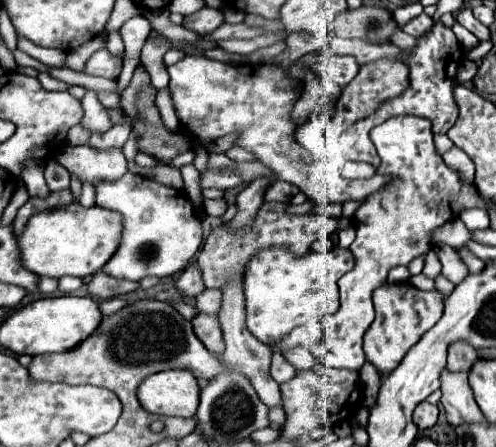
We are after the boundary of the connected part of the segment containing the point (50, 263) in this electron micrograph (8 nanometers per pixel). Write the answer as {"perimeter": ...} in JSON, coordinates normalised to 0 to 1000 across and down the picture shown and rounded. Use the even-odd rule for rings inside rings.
{"perimeter":[[[141,454],[129,468],[73,477],[32,539],[44,562],[44,593],[56,606],[109,624],[129,615],[173,620],[198,611],[226,566],[234,566],[242,548],[242,512],[246,490],[234,472],[206,463],[173,468],[161,454]]]}

